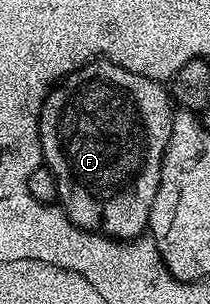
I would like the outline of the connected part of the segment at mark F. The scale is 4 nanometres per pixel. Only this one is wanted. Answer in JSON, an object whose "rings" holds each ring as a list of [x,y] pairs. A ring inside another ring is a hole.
{"rings":[[[106,60],[87,62],[79,70],[67,75],[52,89],[44,100],[43,107],[39,110],[39,143],[43,149],[43,162],[53,172],[53,180],[57,180],[58,205],[74,226],[89,230],[92,234],[106,234],[108,238],[120,240],[134,240],[148,229],[147,221],[151,215],[153,200],[157,196],[157,188],[161,180],[161,164],[167,147],[167,136],[171,131],[172,113],[172,99],[160,83],[145,76],[137,76],[133,72]]]}

